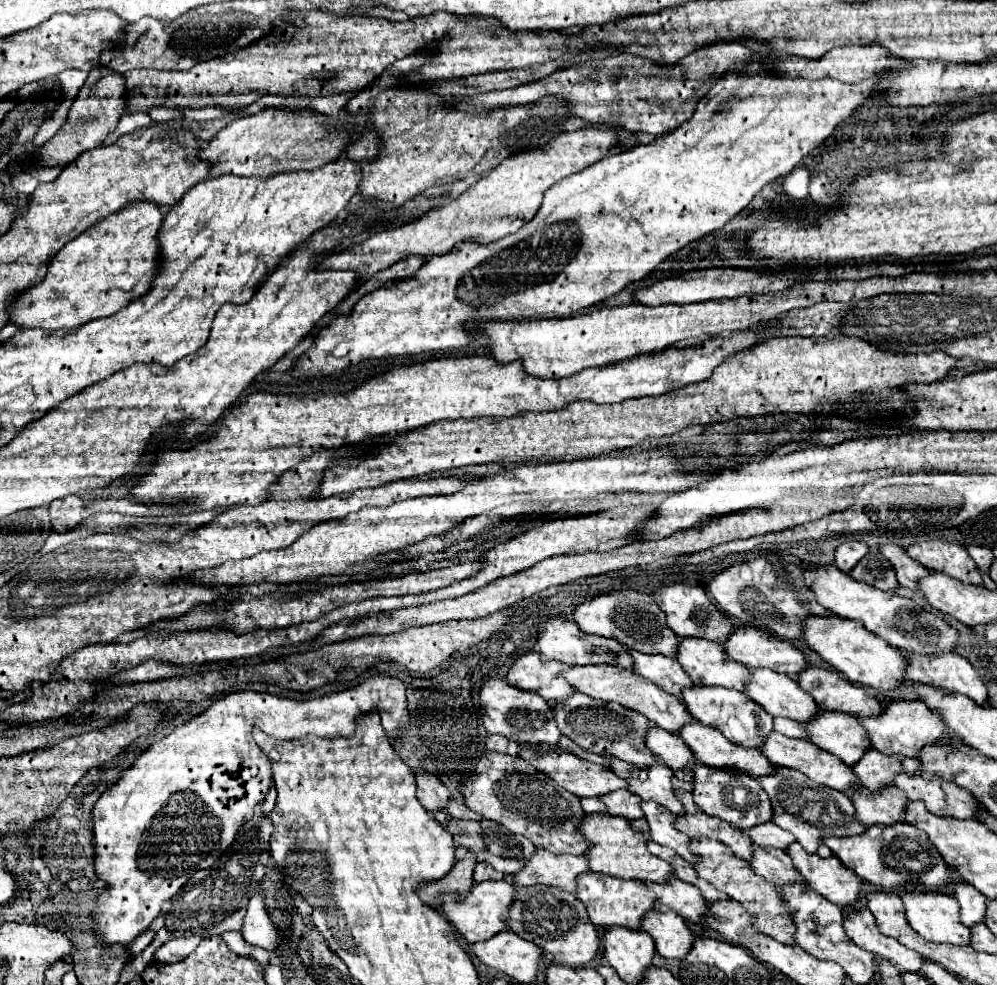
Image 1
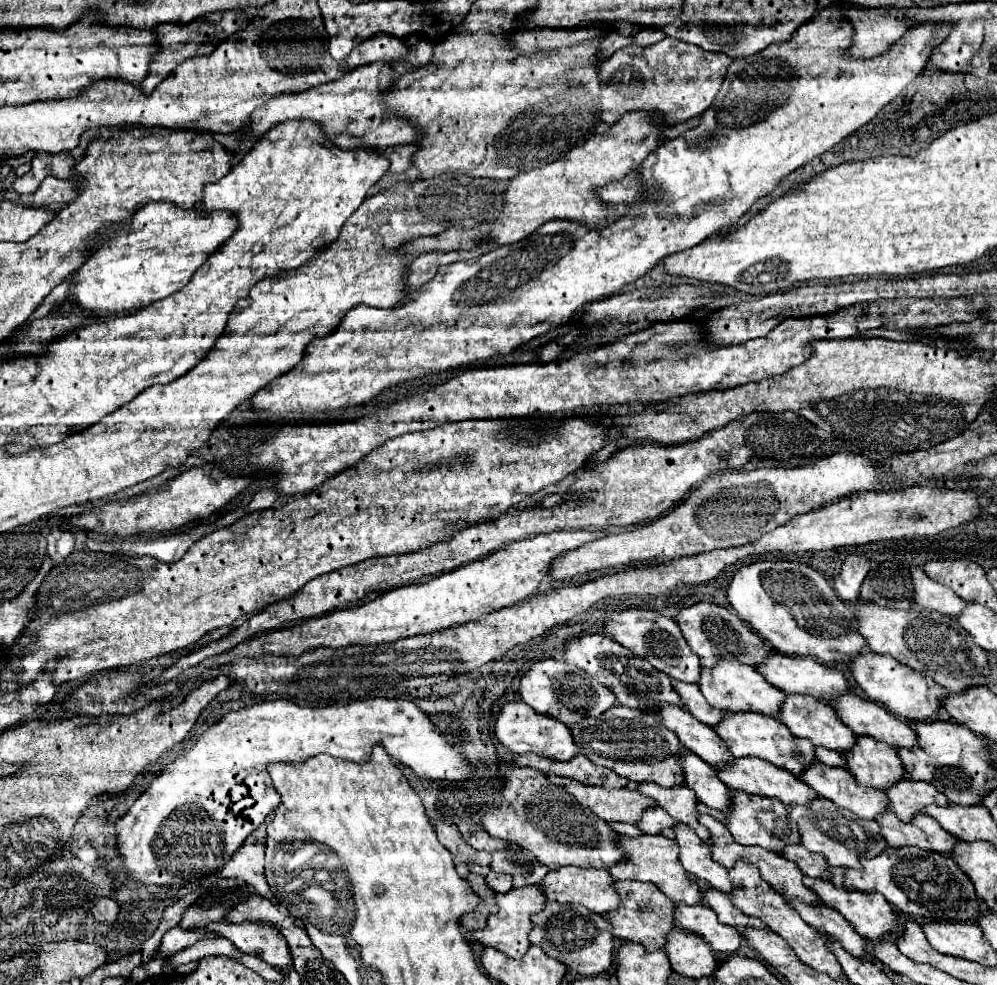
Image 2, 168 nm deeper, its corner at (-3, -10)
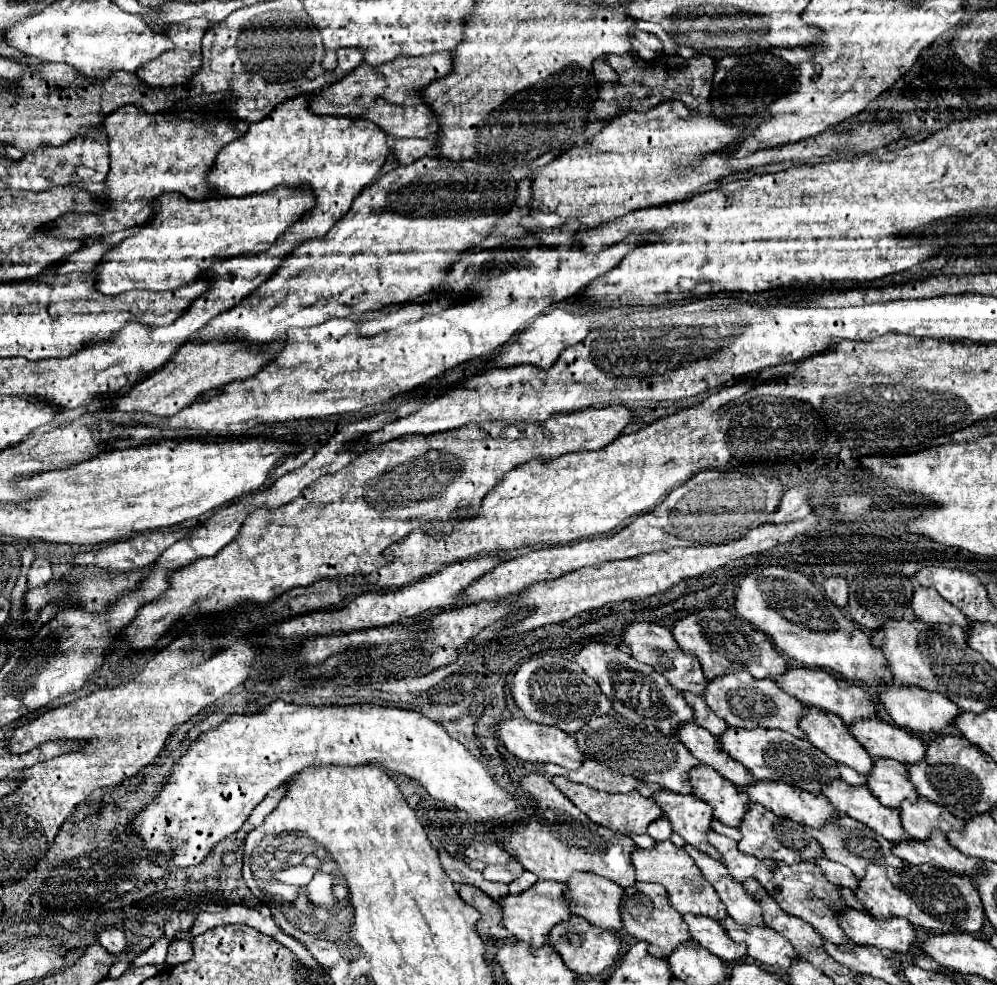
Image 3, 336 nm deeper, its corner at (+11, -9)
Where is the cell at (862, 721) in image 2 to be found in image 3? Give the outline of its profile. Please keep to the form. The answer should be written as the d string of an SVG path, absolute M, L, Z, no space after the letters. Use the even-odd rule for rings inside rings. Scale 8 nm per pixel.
M885 720L857 722L857 726L849 726L849 730L875 760L891 758L901 764L913 764L925 758L925 744L919 736Z

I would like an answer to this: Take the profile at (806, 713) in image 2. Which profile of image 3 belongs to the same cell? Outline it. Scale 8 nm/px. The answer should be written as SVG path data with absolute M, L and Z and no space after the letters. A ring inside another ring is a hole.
M809 710L809 714L801 720L801 728L807 732L809 742L813 742L813 746L835 762L853 768L863 776L871 772L873 758L851 736L849 726L845 726L845 722L841 722L835 714L827 714L825 710Z

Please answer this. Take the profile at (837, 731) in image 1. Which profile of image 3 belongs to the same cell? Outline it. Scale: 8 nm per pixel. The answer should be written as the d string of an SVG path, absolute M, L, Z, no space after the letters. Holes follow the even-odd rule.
M877 760L873 774L869 774L867 780L875 798L889 808L897 810L903 800L915 802L919 798L915 786L909 780L909 772L901 762Z

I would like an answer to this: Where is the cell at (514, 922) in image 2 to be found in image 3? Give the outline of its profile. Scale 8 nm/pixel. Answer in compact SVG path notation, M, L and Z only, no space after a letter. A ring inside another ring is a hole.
M539 880L533 888L513 896L505 896L499 904L503 908L503 924L505 928L523 942L529 942L531 946L543 946L547 942L547 936L551 932L551 928L557 922L565 922L573 912L571 912L571 904L565 898L567 886L561 886L559 882L549 882L549 880Z

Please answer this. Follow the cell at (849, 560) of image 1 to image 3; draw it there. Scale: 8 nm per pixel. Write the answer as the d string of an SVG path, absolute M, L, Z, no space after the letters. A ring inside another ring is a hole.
M827 578L823 586L825 586L827 596L829 596L839 608L847 606L847 582L845 582L845 578Z

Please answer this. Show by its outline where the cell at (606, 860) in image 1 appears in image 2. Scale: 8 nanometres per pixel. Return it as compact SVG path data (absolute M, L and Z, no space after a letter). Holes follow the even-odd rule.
M619 835L619 845L623 851L623 859L617 861L613 867L609 867L609 875L617 879L635 879L635 881L651 881L657 885L659 891L663 891L673 903L687 903L695 905L701 901L701 891L695 883L689 881L687 871L679 863L679 847L673 839L667 839L663 835L639 835L639 837L629 837L629 835Z

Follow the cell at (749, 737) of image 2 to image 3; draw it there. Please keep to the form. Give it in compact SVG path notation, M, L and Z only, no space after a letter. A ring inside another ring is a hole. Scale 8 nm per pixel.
M733 730L719 738L723 750L731 754L731 758L739 760L757 780L781 780L791 786L797 786L811 794L821 794L821 786L829 786L833 780L839 780L841 774L837 770L837 762L833 762L827 754L817 750L809 740L793 738L781 730Z

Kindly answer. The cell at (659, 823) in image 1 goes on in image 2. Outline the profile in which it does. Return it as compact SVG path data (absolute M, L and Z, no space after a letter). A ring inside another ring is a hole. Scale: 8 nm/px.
M683 823L673 825L675 841L679 845L679 861L681 865L693 873L699 879L705 879L715 889L723 893L731 893L731 881L727 877L727 869L711 859L711 853L707 851L707 845Z

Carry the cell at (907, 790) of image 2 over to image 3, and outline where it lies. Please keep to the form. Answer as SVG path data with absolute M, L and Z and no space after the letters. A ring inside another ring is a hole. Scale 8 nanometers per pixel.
M919 798L917 802L903 802L901 808L901 822L905 830L915 838L915 840L927 840L931 832L941 830L941 832L951 832L951 830L963 830L965 820L955 818L947 810L941 810L941 806Z

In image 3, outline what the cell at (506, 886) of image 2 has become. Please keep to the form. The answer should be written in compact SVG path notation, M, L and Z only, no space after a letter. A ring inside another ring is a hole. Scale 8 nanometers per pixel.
M511 860L509 864L501 866L501 864L491 864L483 870L483 876L489 878L489 880L495 880L495 882L513 882L519 878L519 874L523 874L523 866L517 862L517 860Z

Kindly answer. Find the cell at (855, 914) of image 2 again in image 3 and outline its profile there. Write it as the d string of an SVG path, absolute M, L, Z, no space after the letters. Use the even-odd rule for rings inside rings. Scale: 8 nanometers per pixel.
M849 908L849 918L841 922L841 928L855 944L875 946L897 954L909 954L917 940L917 930L907 920L891 918L889 922L875 920L871 914Z

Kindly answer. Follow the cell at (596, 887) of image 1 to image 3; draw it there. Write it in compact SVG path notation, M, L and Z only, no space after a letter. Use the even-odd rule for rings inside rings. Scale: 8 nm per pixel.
M637 882L631 888L631 896L625 896L621 904L621 918L625 922L625 932L637 940L649 942L649 954L657 958L669 958L669 954L691 940L689 928L683 920L683 916L669 904L667 890L661 884L647 884Z

